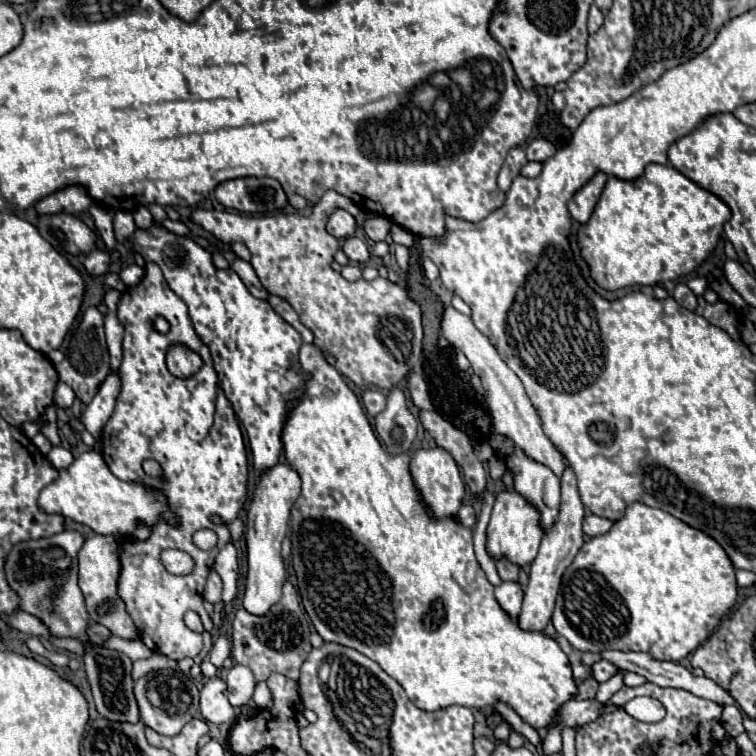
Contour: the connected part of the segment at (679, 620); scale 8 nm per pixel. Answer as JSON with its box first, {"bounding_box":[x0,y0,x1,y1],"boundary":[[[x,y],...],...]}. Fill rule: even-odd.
{"bounding_box":[553,503,737,661],"boundary":[[[631,503],[625,511],[625,517],[615,521],[613,529],[605,535],[597,535],[593,539],[589,539],[581,551],[577,553],[575,561],[571,563],[571,567],[565,571],[563,575],[563,587],[561,593],[557,595],[557,603],[555,603],[555,611],[553,611],[553,625],[557,629],[559,635],[563,635],[573,647],[577,647],[579,651],[593,651],[599,653],[603,649],[621,649],[621,651],[645,651],[649,655],[653,655],[655,659],[661,661],[681,661],[685,659],[691,651],[697,649],[697,645],[701,641],[705,641],[715,627],[721,623],[721,619],[731,611],[731,607],[737,601],[737,581],[735,581],[735,567],[731,565],[731,559],[727,557],[725,549],[713,539],[707,537],[703,531],[699,529],[691,529],[691,525],[679,521],[677,517],[671,517],[671,513],[643,505],[643,503]],[[621,601],[627,607],[627,611],[621,611]]]}

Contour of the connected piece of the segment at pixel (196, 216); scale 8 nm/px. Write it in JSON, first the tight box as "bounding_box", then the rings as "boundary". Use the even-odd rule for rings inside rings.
{"bounding_box":[189,191,423,389],"boundary":[[[327,191],[321,201],[313,207],[313,213],[303,216],[299,213],[276,212],[270,215],[241,215],[235,211],[207,211],[207,209],[195,209],[189,219],[197,225],[201,225],[205,231],[213,233],[219,241],[231,243],[239,241],[251,251],[251,265],[261,281],[261,285],[281,299],[285,299],[295,313],[299,315],[301,323],[311,329],[313,343],[331,353],[335,357],[335,369],[351,379],[357,387],[379,387],[379,389],[391,389],[399,385],[399,381],[405,379],[405,375],[413,369],[415,363],[421,359],[421,339],[423,339],[423,327],[421,327],[421,309],[415,301],[409,299],[407,289],[401,285],[393,285],[391,281],[377,277],[373,281],[359,279],[355,283],[343,279],[341,273],[331,269],[331,261],[335,251],[339,249],[339,239],[327,233],[325,225],[329,215],[339,207],[355,207],[349,197],[343,197],[335,191]]]}

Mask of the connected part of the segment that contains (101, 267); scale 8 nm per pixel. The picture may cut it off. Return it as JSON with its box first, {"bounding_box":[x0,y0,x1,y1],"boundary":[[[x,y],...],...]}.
{"bounding_box":[83,249,109,277],"boundary":[[[95,249],[91,251],[85,261],[83,261],[83,267],[89,275],[93,277],[99,277],[99,275],[105,275],[107,273],[107,267],[109,267],[109,253],[103,251],[103,249]]]}

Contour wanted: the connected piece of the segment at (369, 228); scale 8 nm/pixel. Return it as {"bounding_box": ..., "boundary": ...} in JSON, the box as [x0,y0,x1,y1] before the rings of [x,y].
{"bounding_box":[363,215,391,241],"boundary":[[[377,215],[377,217],[367,219],[363,227],[365,227],[365,233],[367,233],[373,241],[383,241],[383,239],[389,235],[389,231],[391,231],[391,221]]]}

